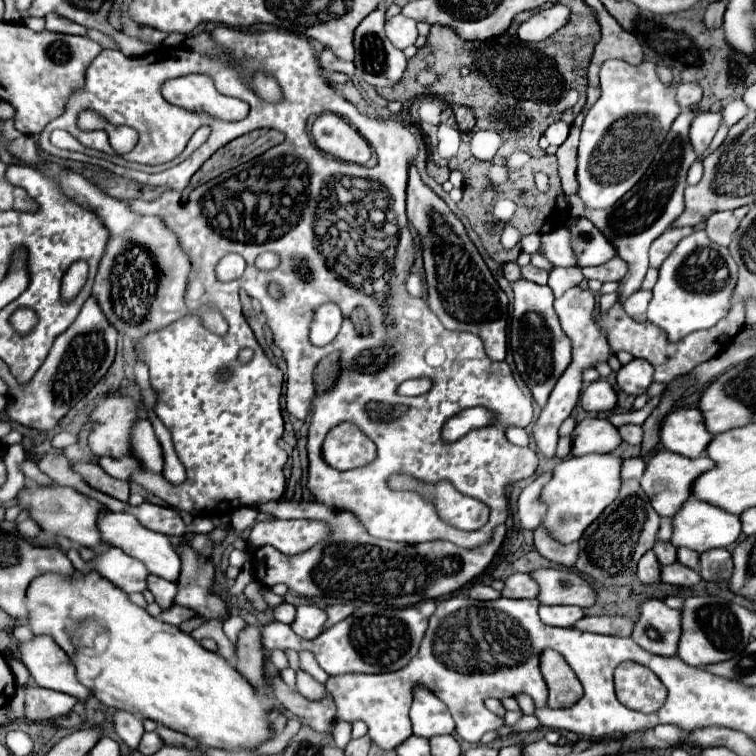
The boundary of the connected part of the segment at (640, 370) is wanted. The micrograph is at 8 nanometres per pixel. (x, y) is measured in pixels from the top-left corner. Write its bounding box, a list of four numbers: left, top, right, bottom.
[616,359,654,397]

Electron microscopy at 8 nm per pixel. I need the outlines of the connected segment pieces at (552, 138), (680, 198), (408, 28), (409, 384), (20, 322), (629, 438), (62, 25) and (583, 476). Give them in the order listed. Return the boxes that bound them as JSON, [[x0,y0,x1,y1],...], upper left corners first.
[[544,121,568,147],[568,109,696,303],[384,15,418,49],[398,377,432,395],[10,308,38,333],[620,425,642,445],[44,13,86,35],[540,455,620,543]]

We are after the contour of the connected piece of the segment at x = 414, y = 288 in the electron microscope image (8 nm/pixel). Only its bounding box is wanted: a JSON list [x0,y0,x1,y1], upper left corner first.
[406,271,424,297]

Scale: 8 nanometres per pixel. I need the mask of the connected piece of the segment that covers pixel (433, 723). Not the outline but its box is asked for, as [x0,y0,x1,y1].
[410,689,454,737]

